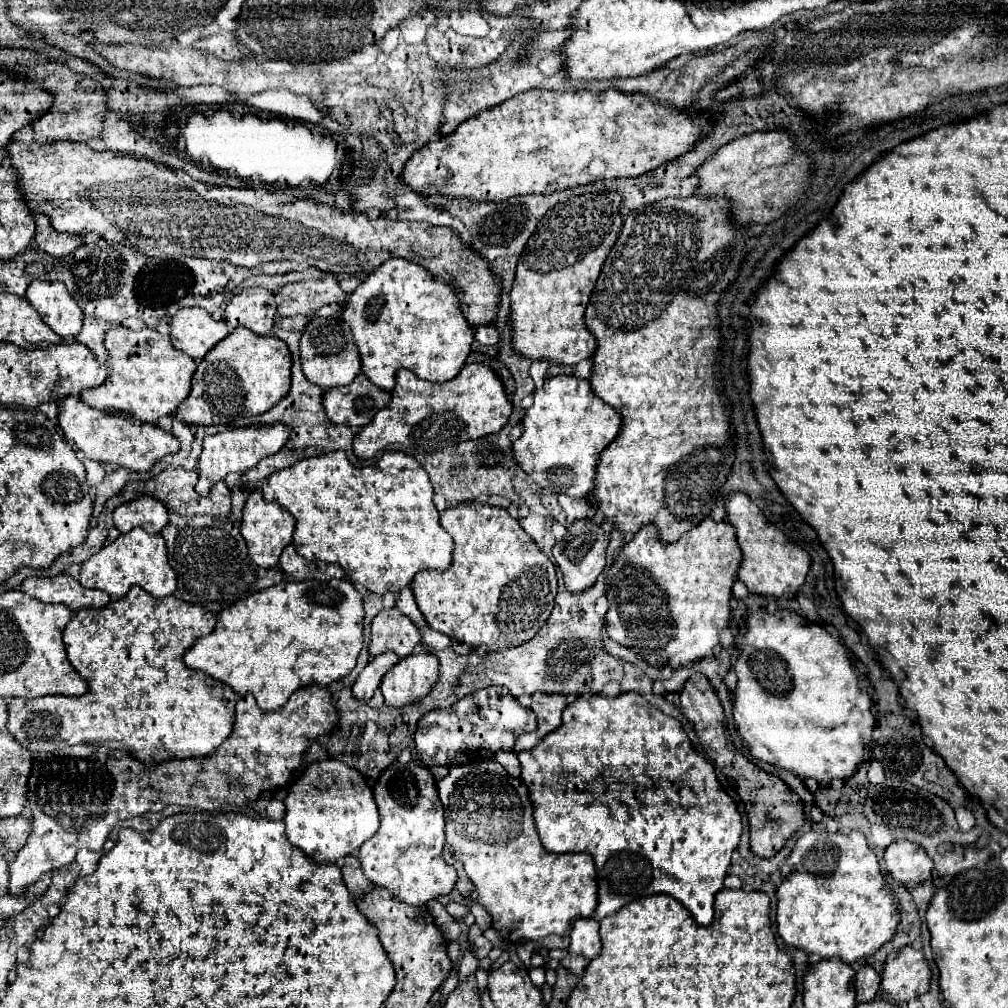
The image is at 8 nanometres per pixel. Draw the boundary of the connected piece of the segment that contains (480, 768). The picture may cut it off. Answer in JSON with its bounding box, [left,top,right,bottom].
[437,761,597,943]

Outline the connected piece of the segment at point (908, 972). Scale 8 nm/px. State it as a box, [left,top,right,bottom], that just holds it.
[881,947,931,1001]

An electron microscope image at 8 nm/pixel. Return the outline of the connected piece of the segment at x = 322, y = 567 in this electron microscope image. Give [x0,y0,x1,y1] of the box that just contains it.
[279,545,345,581]

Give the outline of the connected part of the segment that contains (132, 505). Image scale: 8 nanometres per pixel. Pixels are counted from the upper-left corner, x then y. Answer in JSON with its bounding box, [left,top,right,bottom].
[113,497,169,533]

